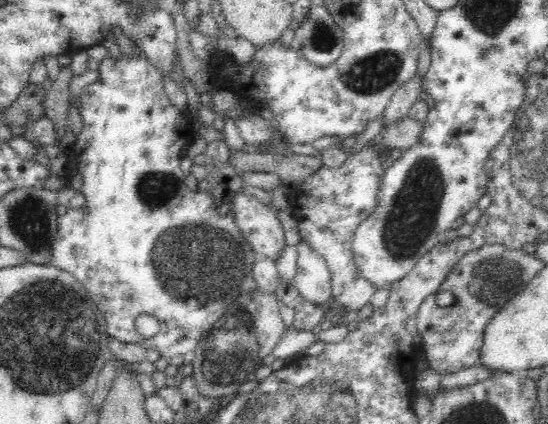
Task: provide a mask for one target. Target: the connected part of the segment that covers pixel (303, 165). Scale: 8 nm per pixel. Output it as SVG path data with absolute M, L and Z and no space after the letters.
M273 151L272 153L234 152L229 159L232 169L239 174L246 171L264 171L274 173L280 179L280 185L292 187L304 181L305 177L318 171L323 165L319 155L286 155Z

